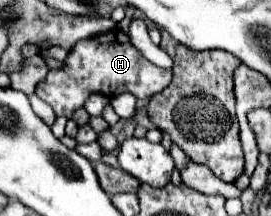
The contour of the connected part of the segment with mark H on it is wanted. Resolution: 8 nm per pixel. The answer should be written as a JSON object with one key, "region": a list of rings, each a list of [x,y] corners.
{"region":[[[115,28],[114,30],[79,41],[63,61],[61,69],[49,69],[47,77],[37,85],[35,93],[53,107],[55,115],[71,119],[71,115],[83,107],[85,99],[91,93],[107,95],[109,99],[121,93],[133,93],[137,99],[151,99],[155,93],[163,91],[171,83],[171,71],[151,65],[131,43],[128,35]]]}

